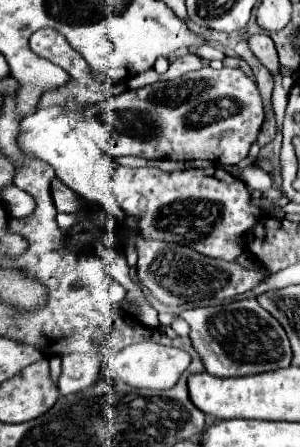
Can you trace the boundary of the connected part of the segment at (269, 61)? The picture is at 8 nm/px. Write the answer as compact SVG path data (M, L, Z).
M259 33L259 35L251 35L249 37L249 47L255 53L255 57L269 69L269 73L273 75L274 81L282 80L279 59L277 59L277 51L275 51L275 43L269 35Z

